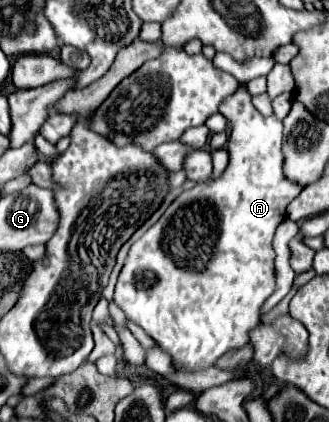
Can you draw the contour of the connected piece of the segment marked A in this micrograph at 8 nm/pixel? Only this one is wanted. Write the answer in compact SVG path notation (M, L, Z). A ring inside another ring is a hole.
M239 83L239 91L235 91L235 95L223 99L219 112L231 127L227 141L227 169L221 177L197 183L193 189L183 191L161 215L161 219L131 245L113 299L125 311L125 315L135 325L143 327L147 335L151 335L155 343L167 351L185 371L201 371L213 365L225 351L249 343L247 333L259 325L259 311L271 295L249 289L251 285L259 285L259 289L261 283L265 285L265 279L269 279L269 271L265 269L271 269L271 273L275 271L275 251L271 245L273 233L285 219L289 201L295 199L301 191L299 185L287 181L283 175L283 123L275 115L263 117L253 107L245 83Z

